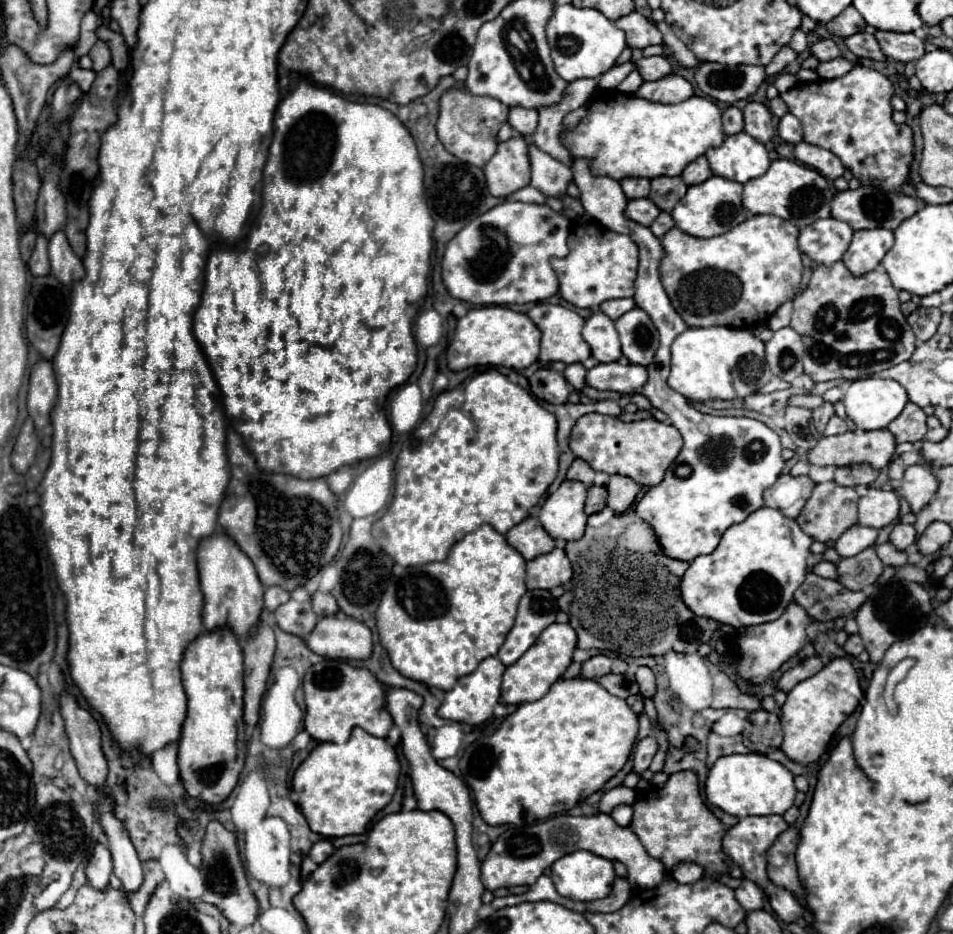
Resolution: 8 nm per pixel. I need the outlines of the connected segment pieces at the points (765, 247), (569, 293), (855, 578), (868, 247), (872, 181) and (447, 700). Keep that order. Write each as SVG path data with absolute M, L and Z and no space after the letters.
M754 215L742 225L734 229L710 237L698 239L680 229L670 229L662 239L664 257L660 261L660 281L670 297L676 313L690 327L710 327L710 325L726 325L726 327L756 327L758 323L766 323L770 315L788 299L794 297L802 279L802 257L796 245L798 229L780 217L774 215Z
M598 223L576 225L568 237L570 253L564 259L554 259L552 267L560 281L560 295L564 301L582 307L598 309L608 299L632 297L638 267L638 247L628 235L614 233Z
M868 547L854 557L840 559L836 567L840 575L838 581L852 591L862 591L866 585L872 585L884 571L884 565L878 559L874 547Z
M870 229L854 231L854 239L844 253L842 261L854 275L864 275L874 271L888 249L894 245L894 233L890 229Z
M856 65L850 73L834 81L798 83L780 97L786 101L788 111L800 119L806 143L830 149L862 185L902 193L902 185L910 181L914 133L908 123L896 125L892 121L892 95L894 85L888 77L876 69Z
M486 657L478 669L470 675L464 675L458 679L456 687L450 689L444 697L444 703L438 709L438 715L450 721L462 721L468 725L482 725L492 717L494 705L500 701L500 685L502 685L502 675L506 667L498 657Z

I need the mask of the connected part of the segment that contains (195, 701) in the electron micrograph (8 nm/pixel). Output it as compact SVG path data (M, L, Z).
M218 629L200 635L196 641L192 641L184 653L182 661L182 683L188 697L188 717L182 725L182 737L178 741L178 767L180 767L180 781L186 789L186 793L192 799L200 799L210 805L220 805L228 799L232 789L238 783L240 769L234 771L236 763L236 741L238 741L238 719L242 717L242 649L240 641L234 637L230 629Z

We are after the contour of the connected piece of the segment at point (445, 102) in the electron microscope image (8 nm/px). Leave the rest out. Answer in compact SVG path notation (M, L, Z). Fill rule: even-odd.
M450 89L440 101L440 117L436 123L438 139L460 161L476 167L484 167L496 151L496 145L498 145L496 133L498 133L498 127L506 121L508 111L510 109L506 105L502 105L492 97L476 97L462 89Z

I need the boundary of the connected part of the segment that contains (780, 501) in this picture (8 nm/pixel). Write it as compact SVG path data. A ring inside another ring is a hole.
M790 473L780 475L778 481L764 491L764 503L766 507L778 509L782 515L796 519L810 499L810 493L814 489L814 481L806 475L794 477Z

